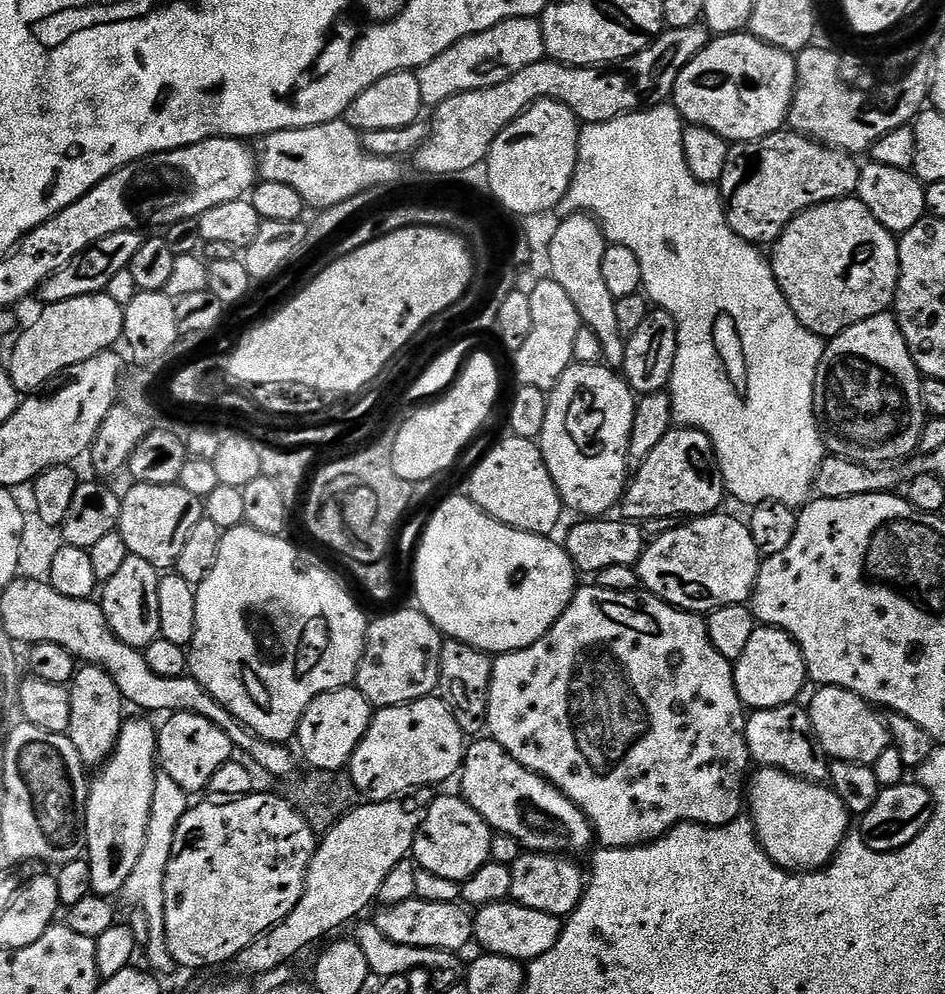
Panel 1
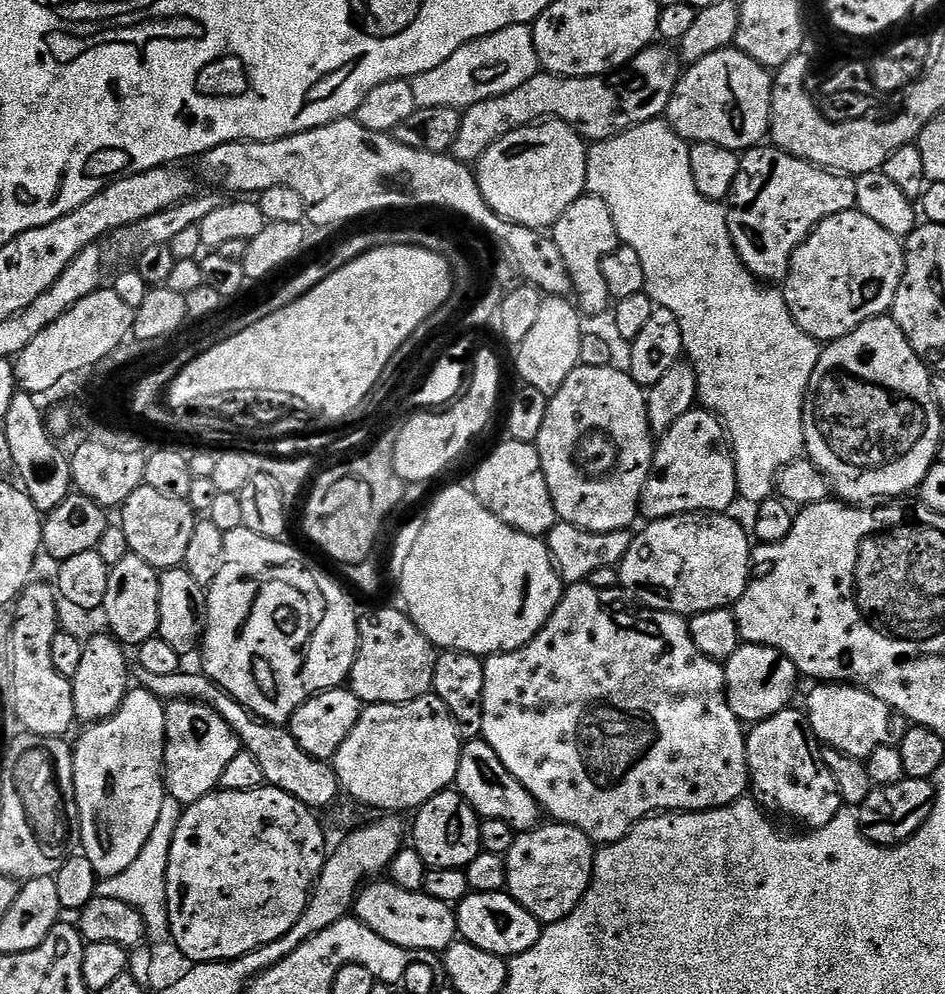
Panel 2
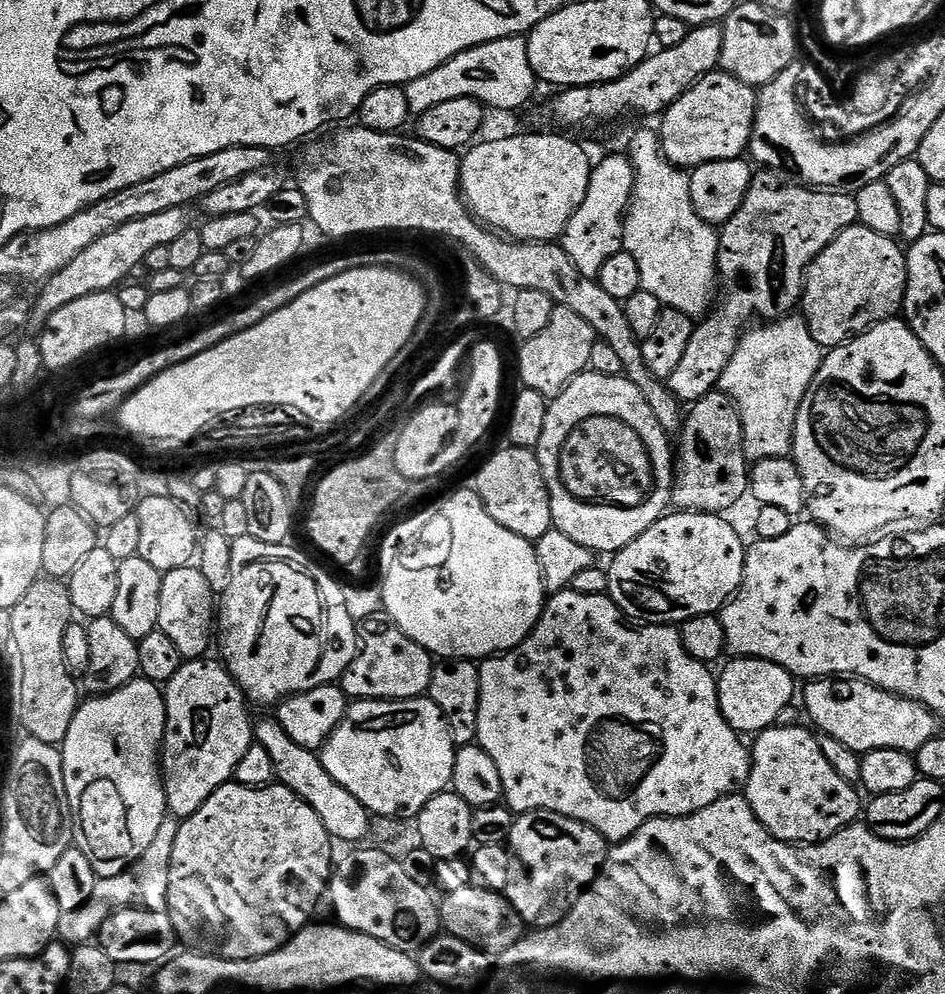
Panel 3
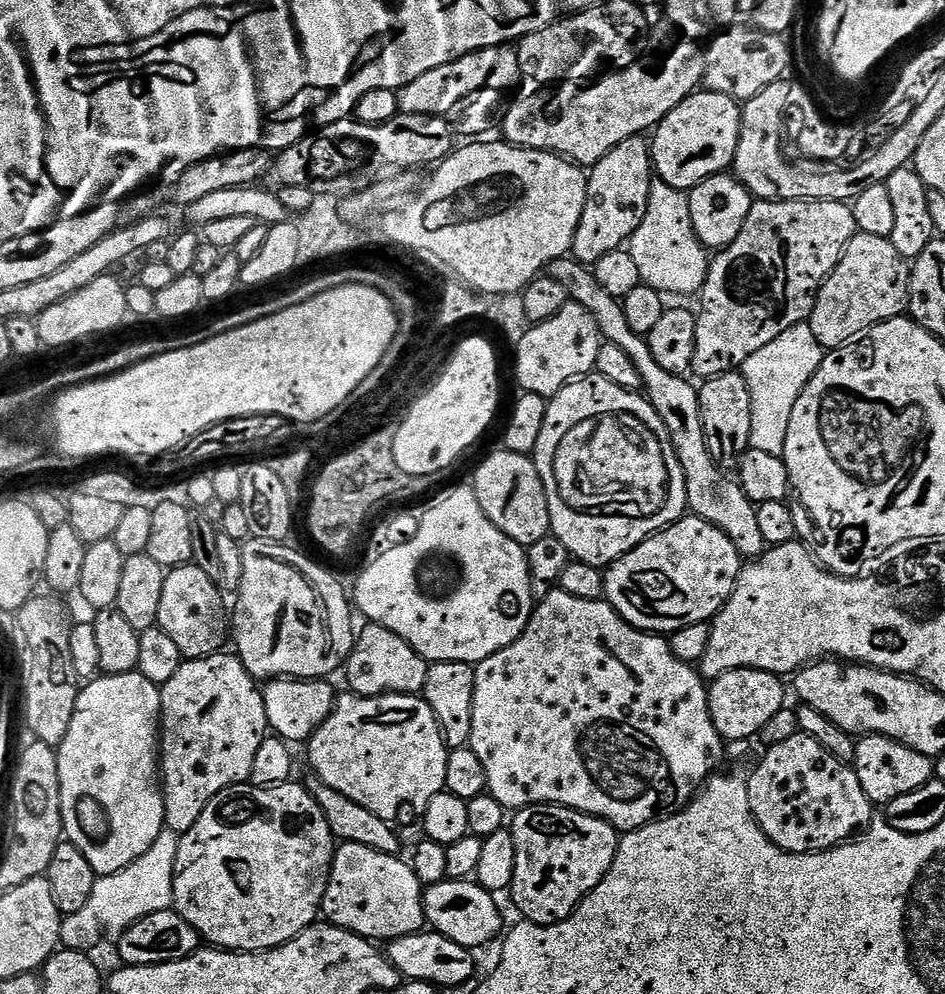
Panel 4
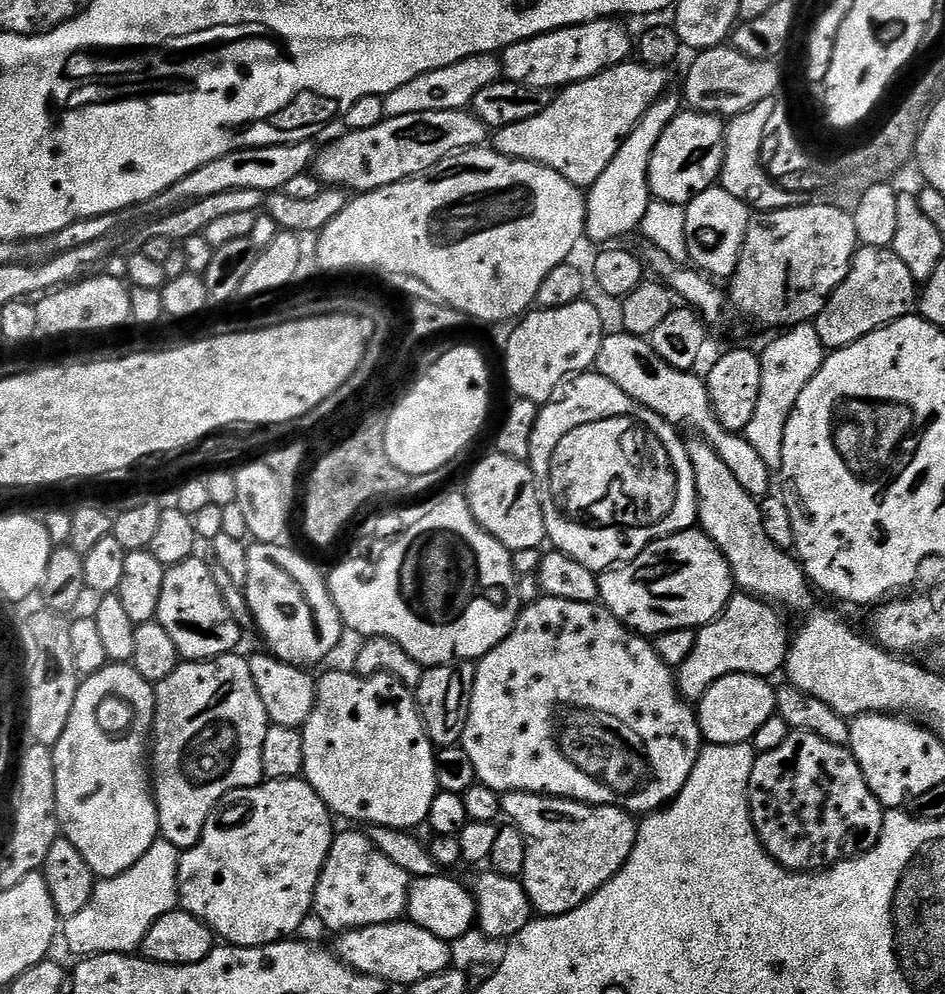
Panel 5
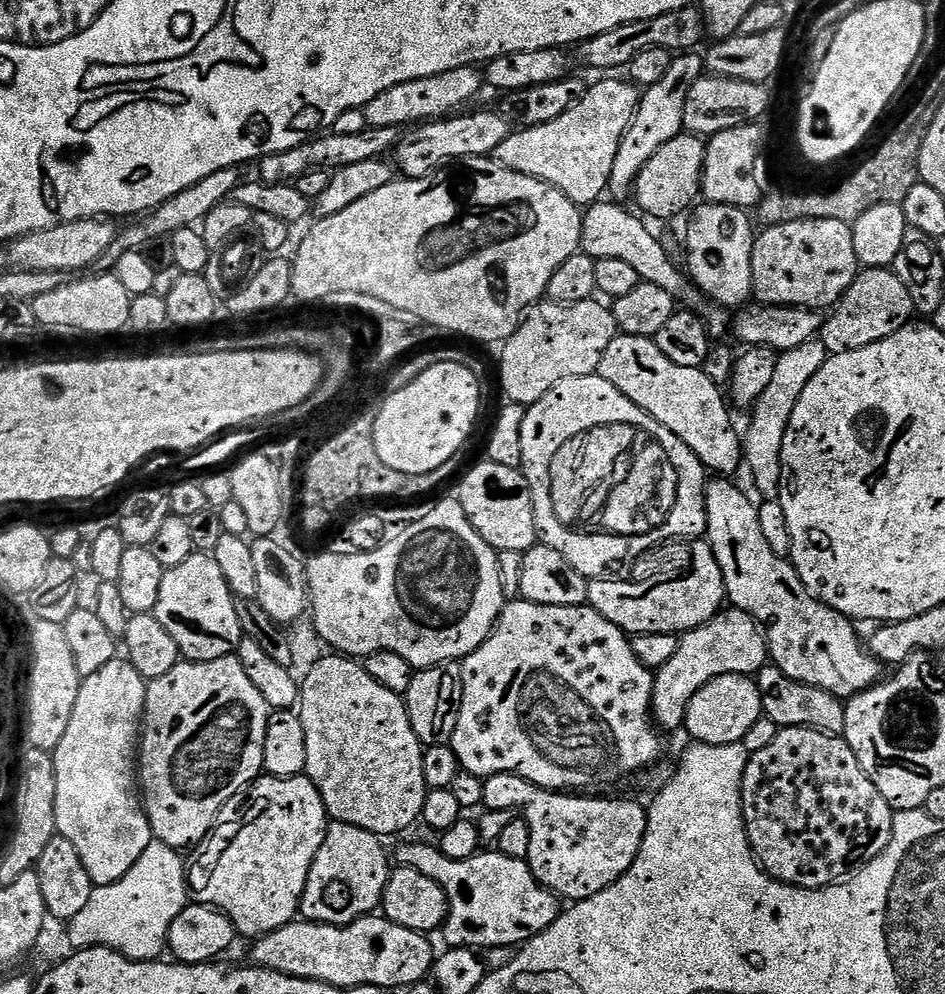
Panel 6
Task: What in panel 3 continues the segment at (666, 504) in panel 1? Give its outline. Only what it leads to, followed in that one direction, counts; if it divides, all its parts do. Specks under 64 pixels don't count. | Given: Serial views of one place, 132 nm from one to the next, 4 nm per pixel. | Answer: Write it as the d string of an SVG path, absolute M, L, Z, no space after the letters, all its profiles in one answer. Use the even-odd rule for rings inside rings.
M713 390L706 393L696 404L691 405L687 409L686 415L682 420L682 427L678 433L678 439L680 439L680 448L675 449L674 452L674 479L672 481L672 504L675 505L677 509L686 512L710 512L713 514L724 514L727 513L727 508L732 508L736 503L739 502L743 496L747 497L749 495L750 489L748 486L748 478L750 475L750 461L747 456L744 455L744 431L740 425L740 415L736 409L736 403L727 396L725 392L719 390Z

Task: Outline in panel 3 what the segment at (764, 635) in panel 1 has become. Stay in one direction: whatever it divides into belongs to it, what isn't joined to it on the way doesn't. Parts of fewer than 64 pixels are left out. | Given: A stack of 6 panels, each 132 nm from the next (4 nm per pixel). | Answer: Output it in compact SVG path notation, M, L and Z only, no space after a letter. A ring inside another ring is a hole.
M729 659L724 673L719 673L720 709L728 725L741 734L759 734L773 727L788 708L798 684L791 672L769 660Z

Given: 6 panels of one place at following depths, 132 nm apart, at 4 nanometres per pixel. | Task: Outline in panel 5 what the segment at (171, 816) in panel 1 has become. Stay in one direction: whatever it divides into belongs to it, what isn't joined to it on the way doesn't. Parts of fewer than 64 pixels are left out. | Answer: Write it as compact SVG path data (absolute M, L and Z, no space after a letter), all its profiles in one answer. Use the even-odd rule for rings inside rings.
M157 838L126 870L117 876L101 879L90 902L78 910L78 914L67 917L62 924L62 944L76 955L76 958L97 956L103 952L132 954L139 949L150 926L162 918L162 914L173 911L178 904L178 866L181 849L166 839Z

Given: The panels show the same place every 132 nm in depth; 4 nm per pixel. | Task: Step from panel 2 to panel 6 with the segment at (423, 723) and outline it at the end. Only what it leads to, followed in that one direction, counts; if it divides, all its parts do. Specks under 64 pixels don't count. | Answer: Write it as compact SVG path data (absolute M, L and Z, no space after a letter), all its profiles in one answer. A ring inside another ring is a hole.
M343 654L328 655L332 656L322 657L305 674L304 680L302 676L302 683L300 684L298 715L302 722L302 730L306 730L306 766L304 771L314 782L314 786L326 806L328 815L333 821L349 824L350 826L358 826L362 830L372 832L375 836L389 838L388 836L394 835L395 832L406 831L415 820L419 821L421 819L424 811L424 797L426 795L426 785L422 774L422 758L424 757L425 745L420 743L418 734L414 734L414 726L410 726L408 706L404 703L404 697L401 693L386 690L386 686L374 682L374 678L370 678L370 674L365 670L363 663L357 662L355 659Z

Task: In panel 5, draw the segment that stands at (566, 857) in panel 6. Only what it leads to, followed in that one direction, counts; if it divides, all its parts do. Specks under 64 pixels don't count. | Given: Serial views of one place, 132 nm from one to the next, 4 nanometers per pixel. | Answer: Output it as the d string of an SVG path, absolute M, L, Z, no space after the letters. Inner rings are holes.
M505 792L500 798L500 810L505 817L509 816L509 818L512 819L509 821L524 835L524 842L526 844L526 866L524 867L522 883L528 895L528 901L532 903L533 909L535 909L541 917L561 916L570 910L574 910L582 902L586 902L586 898L593 896L607 880L614 878L616 871L626 863L634 850L638 824L634 819L633 813L625 812L622 808L611 808L608 804L581 804L575 800L562 800L559 796L539 796L537 792Z

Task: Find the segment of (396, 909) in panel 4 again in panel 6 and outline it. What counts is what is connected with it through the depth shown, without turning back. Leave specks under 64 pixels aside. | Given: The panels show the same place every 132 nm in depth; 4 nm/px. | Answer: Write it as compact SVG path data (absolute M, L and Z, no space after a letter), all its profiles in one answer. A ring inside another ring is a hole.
M332 822L328 825L328 833L310 866L310 874L306 878L306 890L302 894L299 915L313 924L353 924L364 916L373 915L381 907L384 891L388 885L390 852L384 849L385 841L372 832L362 830L358 826Z

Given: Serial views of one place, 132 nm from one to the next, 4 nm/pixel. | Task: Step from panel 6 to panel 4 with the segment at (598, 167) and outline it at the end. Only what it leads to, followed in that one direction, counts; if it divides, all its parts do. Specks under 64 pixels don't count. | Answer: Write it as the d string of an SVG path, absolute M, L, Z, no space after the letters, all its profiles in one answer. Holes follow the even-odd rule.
M680 42L672 51L663 53L662 59L652 58L656 60L650 61L649 64L637 62L629 68L609 71L587 86L581 87L576 82L565 82L555 90L536 90L540 92L526 97L525 100L516 100L513 104L511 101L502 121L503 139L516 148L554 152L558 156L566 157L573 164L597 164L603 156L610 154L610 150L614 150L614 146L655 129L656 125L661 124L666 118L666 114L674 110L674 106L678 106L703 85L706 58L705 49L700 47L701 45L696 42Z

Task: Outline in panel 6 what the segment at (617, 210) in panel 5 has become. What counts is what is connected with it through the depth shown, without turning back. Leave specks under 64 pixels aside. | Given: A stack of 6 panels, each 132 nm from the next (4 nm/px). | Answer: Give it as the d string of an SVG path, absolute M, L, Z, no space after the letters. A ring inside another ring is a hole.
M696 50L685 51L673 59L666 78L662 78L662 82L647 88L641 95L632 125L628 127L622 138L622 146L618 146L618 154L614 154L614 170L610 170L607 191L609 197L631 197L642 166L650 158L654 158L654 154L658 154L658 150L662 146L666 146L666 142L670 142L675 136L684 132L686 94L690 94L690 86L694 86L694 82L698 82L705 72L704 56Z

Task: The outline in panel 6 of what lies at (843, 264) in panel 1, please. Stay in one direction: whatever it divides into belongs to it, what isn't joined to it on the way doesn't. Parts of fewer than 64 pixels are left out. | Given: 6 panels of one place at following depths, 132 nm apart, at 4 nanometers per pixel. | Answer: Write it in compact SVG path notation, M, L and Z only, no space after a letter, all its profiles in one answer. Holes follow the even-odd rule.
M868 266L857 271L854 282L834 305L834 310L827 313L824 327L820 329L818 336L824 341L829 353L849 352L858 350L862 346L870 346L894 334L909 323L913 316L910 290L906 290L902 278L898 278L898 274L893 272L891 267Z

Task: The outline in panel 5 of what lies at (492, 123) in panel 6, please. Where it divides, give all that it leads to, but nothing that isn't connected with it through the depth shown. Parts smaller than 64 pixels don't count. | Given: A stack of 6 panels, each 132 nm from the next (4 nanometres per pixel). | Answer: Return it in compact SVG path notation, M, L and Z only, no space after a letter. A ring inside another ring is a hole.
M434 110L418 114L402 114L385 118L378 126L370 126L370 130L357 132L345 131L344 136L337 138L333 144L321 147L314 161L314 175L321 185L329 188L343 188L352 194L373 192L403 180L411 180L414 176L431 173L438 162L457 152L465 152L468 148L479 148L489 139L490 129L468 110Z

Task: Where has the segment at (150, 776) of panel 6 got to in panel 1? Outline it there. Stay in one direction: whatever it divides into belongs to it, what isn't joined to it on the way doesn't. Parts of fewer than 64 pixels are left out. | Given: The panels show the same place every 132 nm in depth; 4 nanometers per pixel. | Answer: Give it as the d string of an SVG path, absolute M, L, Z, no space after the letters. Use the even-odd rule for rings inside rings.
M174 712L167 717L164 725L158 728L158 764L163 775L168 776L182 790L189 794L204 792L210 778L218 774L218 770L233 759L234 749L230 738L214 722L206 722L198 714Z

